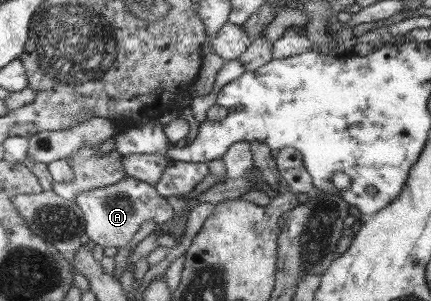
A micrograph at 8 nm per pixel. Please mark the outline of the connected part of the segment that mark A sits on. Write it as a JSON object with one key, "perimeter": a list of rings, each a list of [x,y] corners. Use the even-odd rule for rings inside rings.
{"perimeter":[[[131,177],[122,178],[120,182],[103,188],[78,192],[74,203],[83,215],[84,234],[91,242],[103,247],[103,249],[113,247],[119,250],[127,247],[133,234],[146,220],[152,220],[155,228],[158,228],[163,222],[167,222],[172,218],[171,216],[174,216],[174,212],[169,210],[168,201],[156,191],[154,185]],[[161,208],[167,208],[169,212],[159,212]]]}

